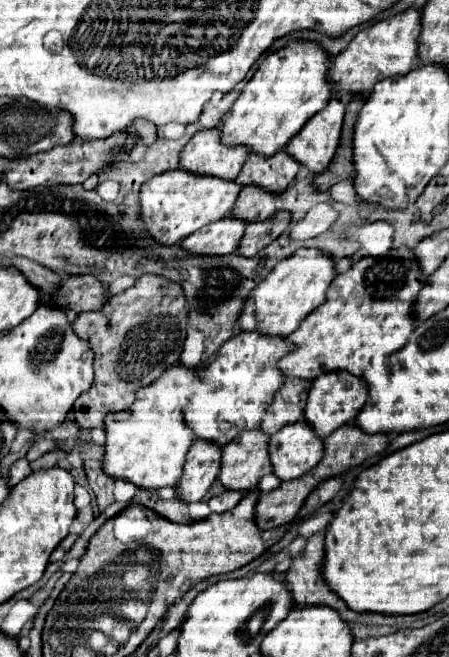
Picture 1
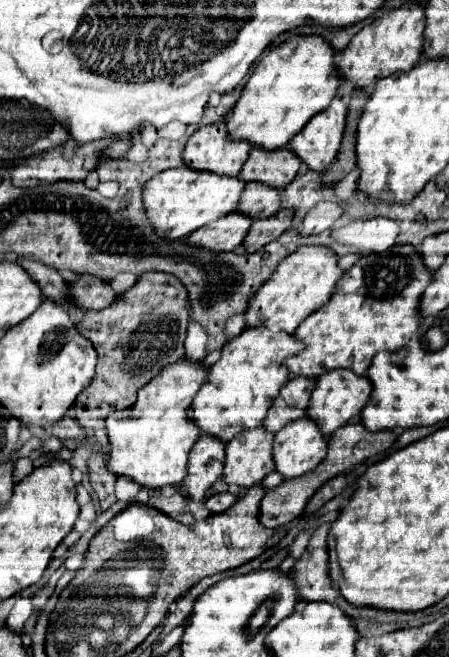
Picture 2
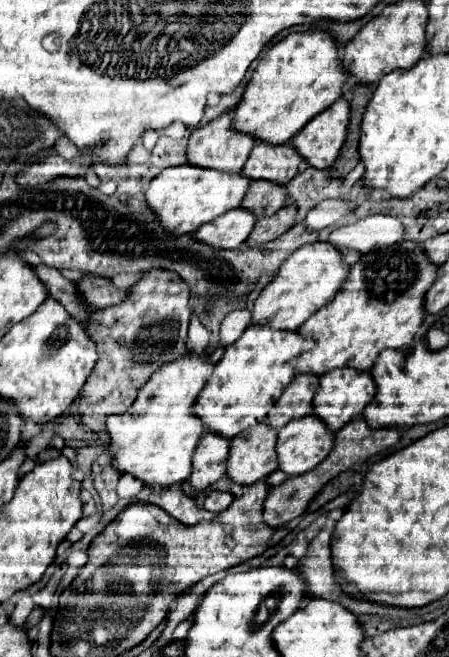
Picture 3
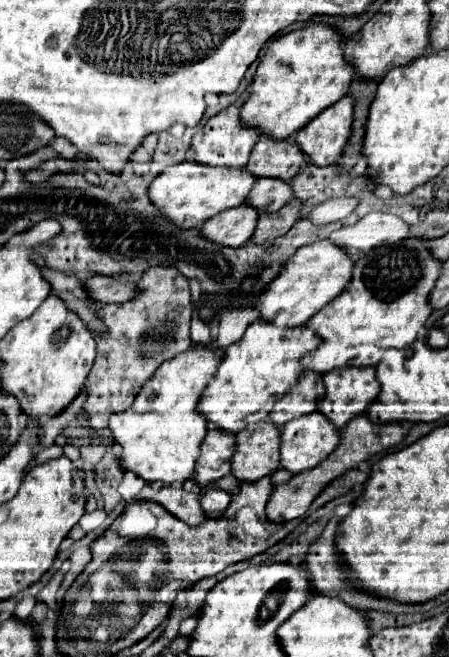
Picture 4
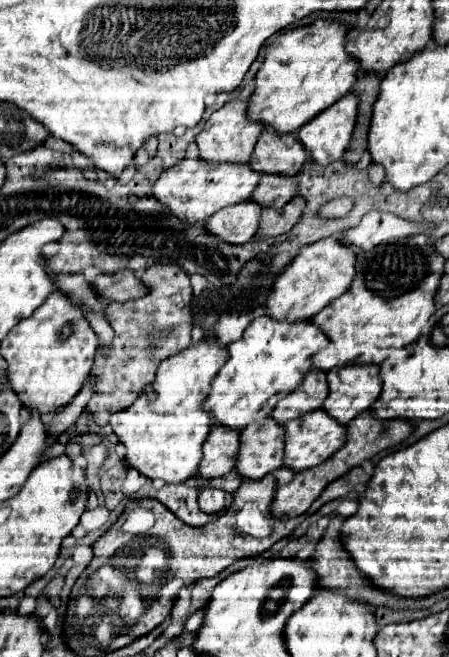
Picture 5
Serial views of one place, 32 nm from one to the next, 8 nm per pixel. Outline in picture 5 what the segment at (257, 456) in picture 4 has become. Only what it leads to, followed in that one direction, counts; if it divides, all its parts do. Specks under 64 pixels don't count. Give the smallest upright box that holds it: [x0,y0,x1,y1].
[234,418,284,480]

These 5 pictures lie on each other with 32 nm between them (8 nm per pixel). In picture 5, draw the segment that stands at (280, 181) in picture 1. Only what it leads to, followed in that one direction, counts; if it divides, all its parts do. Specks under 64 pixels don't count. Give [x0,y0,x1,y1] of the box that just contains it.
[250,130,306,176]

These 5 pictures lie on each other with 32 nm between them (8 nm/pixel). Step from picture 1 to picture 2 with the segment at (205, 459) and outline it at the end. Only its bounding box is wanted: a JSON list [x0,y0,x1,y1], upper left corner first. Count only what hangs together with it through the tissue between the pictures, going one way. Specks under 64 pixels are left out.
[180,436,224,500]

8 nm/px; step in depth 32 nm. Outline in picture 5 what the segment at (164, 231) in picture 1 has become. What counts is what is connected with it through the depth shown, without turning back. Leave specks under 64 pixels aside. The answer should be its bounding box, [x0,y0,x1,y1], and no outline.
[152,158,260,224]

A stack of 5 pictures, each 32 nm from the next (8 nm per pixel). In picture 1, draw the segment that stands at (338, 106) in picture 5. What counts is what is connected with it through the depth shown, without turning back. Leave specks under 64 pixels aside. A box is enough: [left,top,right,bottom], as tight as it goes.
[284,96,344,174]

